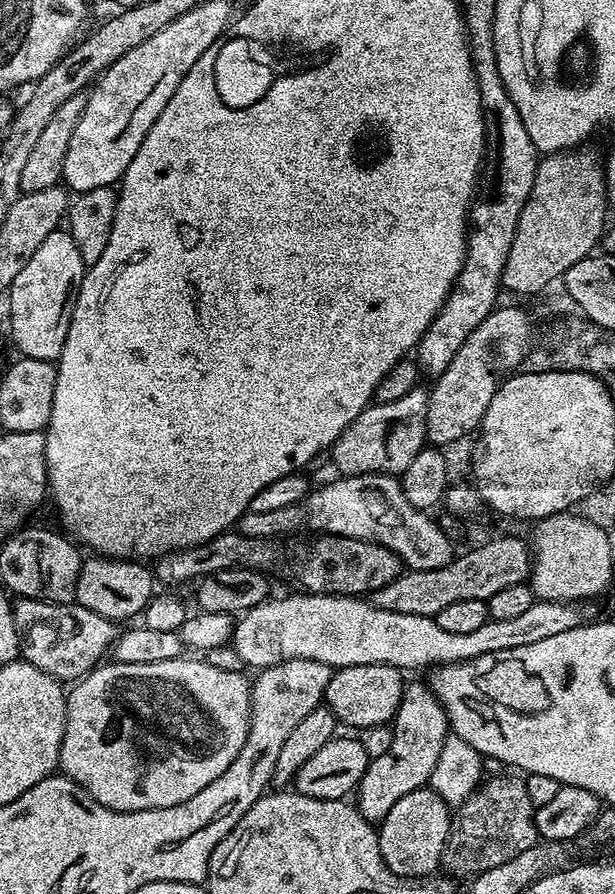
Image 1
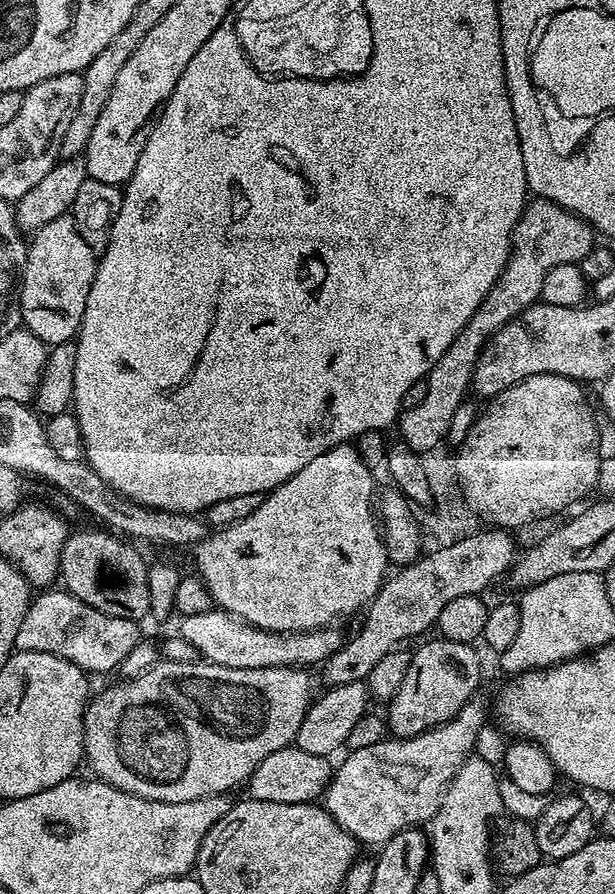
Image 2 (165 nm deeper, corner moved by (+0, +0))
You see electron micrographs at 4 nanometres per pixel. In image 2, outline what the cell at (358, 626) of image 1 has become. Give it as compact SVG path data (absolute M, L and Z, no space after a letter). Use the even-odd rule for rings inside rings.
M217 608L202 614L185 616L180 624L179 635L186 638L207 663L238 670L312 666L308 664L320 666L342 643L342 636L332 626L316 628L312 632L267 632Z

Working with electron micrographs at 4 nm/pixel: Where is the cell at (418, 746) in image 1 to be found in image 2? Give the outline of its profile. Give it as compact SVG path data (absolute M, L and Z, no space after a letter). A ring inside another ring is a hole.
M443 638L435 639L425 639L423 641L425 644L412 652L412 661L410 670L406 670L406 679L402 681L398 694L394 694L394 698L387 701L386 723L393 737L417 736L426 730L436 728L439 724L445 724L458 714L458 710L462 710L462 706L466 706L468 700L477 695L476 687L480 684L480 656L475 652L475 647L472 644L450 642Z

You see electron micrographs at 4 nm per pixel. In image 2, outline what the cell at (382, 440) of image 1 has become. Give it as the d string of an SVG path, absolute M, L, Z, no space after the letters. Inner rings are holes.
M536 198L524 205L520 221L512 231L512 253L508 255L498 282L494 282L490 294L482 298L482 306L474 310L470 322L462 326L458 338L450 342L446 354L434 362L426 377L428 389L424 401L413 408L404 408L398 417L399 439L410 451L423 454L439 449L445 443L450 430L450 418L454 418L458 406L469 395L476 363L492 335L541 299L543 279L550 270L562 263L579 265L580 260L590 254L597 240L592 225L554 202Z

